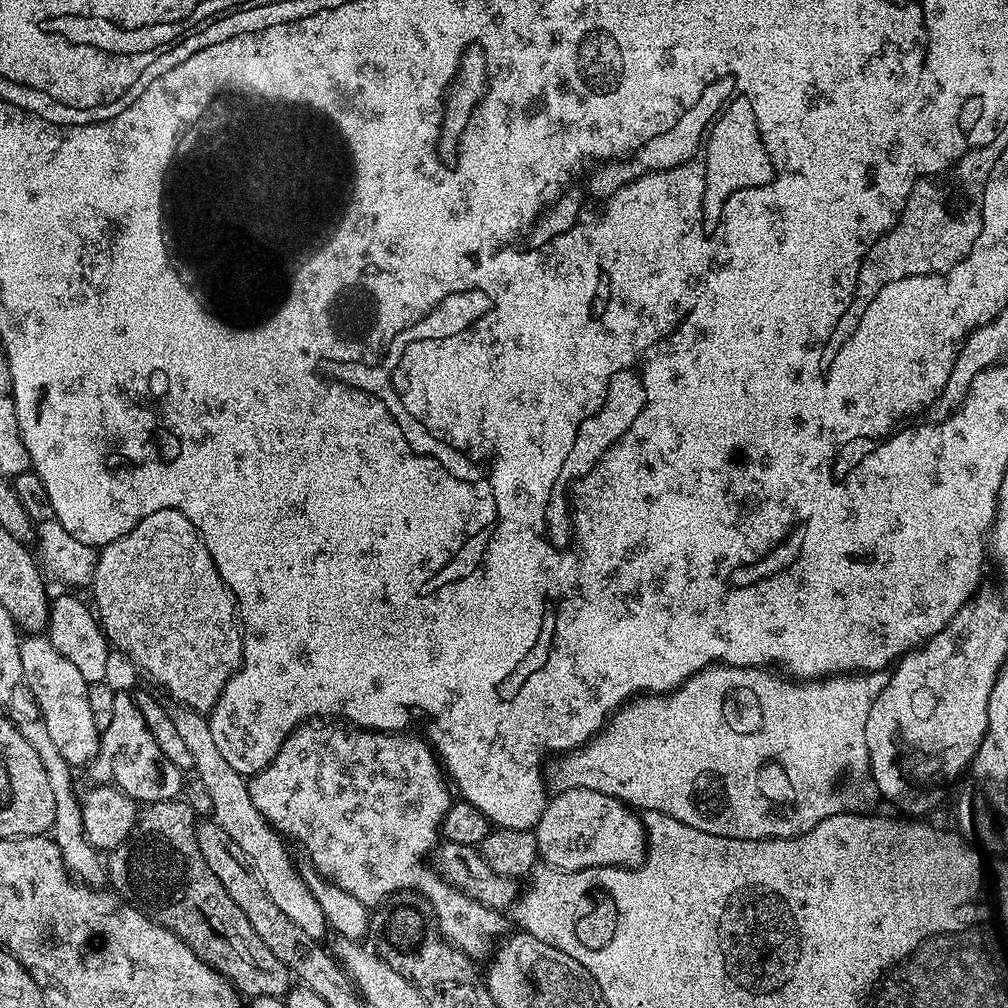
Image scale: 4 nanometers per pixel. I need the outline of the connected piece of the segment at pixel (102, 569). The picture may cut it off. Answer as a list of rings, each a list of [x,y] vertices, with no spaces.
[[[169,510],[162,511],[160,516],[152,516],[152,520],[144,520],[144,524],[134,526],[130,534],[126,534],[117,540],[111,540],[109,544],[99,549],[96,558],[96,569],[90,581],[92,588],[92,600],[97,620],[103,628],[109,645],[120,652],[125,652],[154,683],[160,688],[165,688],[180,706],[187,706],[201,714],[211,713],[212,707],[218,702],[222,690],[227,686],[228,681],[237,675],[236,667],[241,666],[244,659],[244,639],[242,629],[238,621],[238,606],[232,597],[232,593],[224,585],[224,580],[218,574],[218,570],[212,568],[214,558],[208,559],[208,553],[196,541],[196,536],[192,536],[192,528],[188,528],[187,520],[183,516],[176,516],[176,512]]]

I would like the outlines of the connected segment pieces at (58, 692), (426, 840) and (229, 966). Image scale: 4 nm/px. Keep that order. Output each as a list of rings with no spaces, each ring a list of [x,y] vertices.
[[[28,634],[21,639],[23,687],[40,707],[38,716],[44,720],[51,741],[58,746],[62,757],[72,766],[87,765],[96,757],[100,745],[100,731],[94,726],[94,714],[90,711],[88,683],[78,674],[77,668],[67,658],[54,650],[47,635]]]
[[[305,722],[284,739],[275,760],[271,764],[267,764],[257,776],[248,780],[250,798],[254,802],[254,806],[258,806],[260,813],[272,823],[272,827],[281,836],[289,841],[297,840],[304,847],[305,854],[312,859],[310,861],[311,867],[316,869],[325,879],[332,881],[342,890],[349,891],[350,894],[367,906],[379,906],[396,892],[417,892],[418,895],[425,896],[430,902],[432,913],[436,916],[436,926],[449,944],[454,945],[458,950],[462,950],[467,956],[479,958],[479,956],[485,955],[484,957],[487,957],[493,951],[498,938],[503,937],[509,931],[509,921],[501,909],[487,908],[482,902],[472,900],[471,897],[464,895],[454,885],[447,884],[435,867],[428,865],[427,868],[424,865],[424,859],[427,856],[429,859],[433,855],[434,849],[441,839],[440,824],[444,820],[444,815],[447,814],[449,806],[454,802],[454,792],[442,771],[441,761],[433,752],[431,744],[419,735],[416,735],[417,737],[411,736],[399,732],[374,732],[367,728],[345,726],[340,722]]]
[[[182,798],[167,800],[166,802],[154,802],[153,804],[141,807],[136,818],[136,824],[132,828],[132,833],[117,848],[111,849],[107,853],[107,883],[110,885],[111,891],[115,892],[117,896],[128,902],[135,902],[144,915],[155,920],[157,924],[163,924],[170,931],[177,932],[198,955],[203,956],[209,964],[223,972],[236,985],[237,992],[248,998],[254,996],[279,996],[283,998],[288,995],[289,988],[293,987],[294,977],[292,971],[282,962],[278,962],[278,958],[274,958],[274,954],[268,949],[266,942],[262,942],[262,938],[258,938],[258,934],[254,934],[254,926],[250,926],[250,922],[246,922],[246,914],[242,914],[242,910],[238,910],[238,905],[234,903],[234,898],[230,898],[230,894],[226,894],[222,882],[218,882],[218,877],[210,871],[210,866],[206,866],[206,858],[202,858],[202,850],[198,850],[198,838],[196,837],[197,819],[198,817],[192,811],[192,807]]]

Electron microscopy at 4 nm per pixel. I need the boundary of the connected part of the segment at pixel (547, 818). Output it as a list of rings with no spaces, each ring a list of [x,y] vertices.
[[[566,788],[557,791],[542,810],[542,818],[536,823],[534,831],[540,860],[547,867],[562,872],[605,867],[640,868],[647,856],[648,833],[644,830],[643,819],[629,805],[598,790]]]

